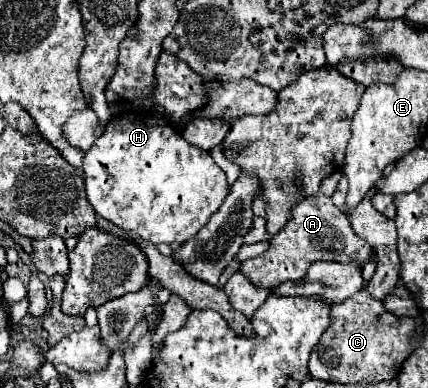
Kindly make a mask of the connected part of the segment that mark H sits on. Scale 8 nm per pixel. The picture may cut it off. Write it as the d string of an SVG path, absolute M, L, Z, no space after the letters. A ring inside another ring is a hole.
M150 112L112 116L104 134L94 142L94 146L90 146L90 152L86 152L84 158L86 196L94 210L114 226L134 232L152 244L186 242L204 228L208 218L224 200L224 176L224 170L212 160L210 152L188 144L170 120Z

